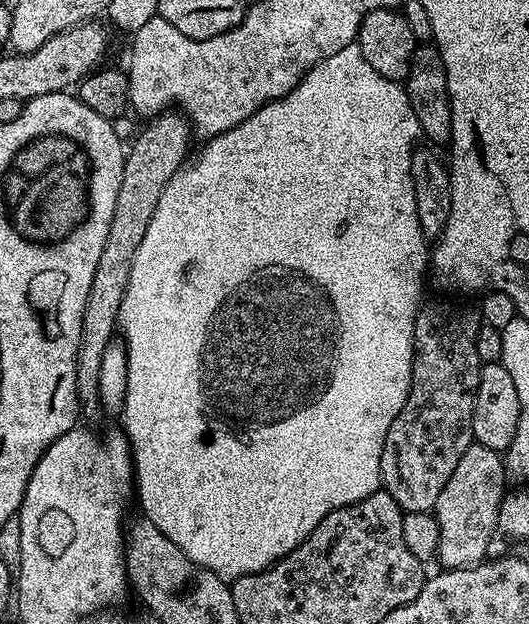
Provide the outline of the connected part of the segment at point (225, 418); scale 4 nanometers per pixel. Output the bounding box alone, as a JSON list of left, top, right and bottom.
[118,43,430,583]

